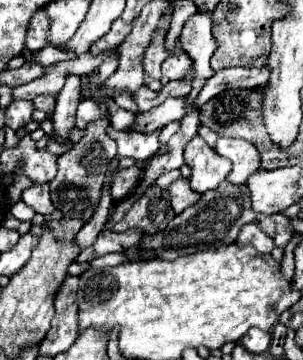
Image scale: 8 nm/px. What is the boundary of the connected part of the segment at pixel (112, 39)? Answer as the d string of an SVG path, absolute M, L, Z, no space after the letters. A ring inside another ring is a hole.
M118 18L118 20L112 24L110 32L104 34L100 40L96 40L96 42L92 44L92 50L90 50L90 52L92 52L92 54L98 54L98 52L102 52L102 50L110 50L110 48L120 46L120 44L124 42L124 38L128 36L130 30L132 30L130 22L124 22L122 18Z

